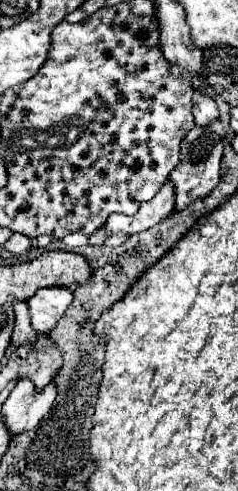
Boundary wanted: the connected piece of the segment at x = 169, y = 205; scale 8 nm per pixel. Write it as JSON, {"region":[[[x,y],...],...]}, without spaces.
{"region":[[[166,181],[150,203],[140,205],[136,215],[132,215],[132,217],[122,215],[122,213],[110,215],[106,221],[106,231],[108,231],[108,235],[116,235],[120,231],[134,235],[134,233],[154,227],[156,223],[166,219],[172,211],[174,211],[174,183]]]}

